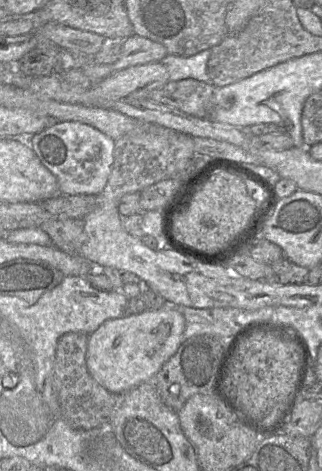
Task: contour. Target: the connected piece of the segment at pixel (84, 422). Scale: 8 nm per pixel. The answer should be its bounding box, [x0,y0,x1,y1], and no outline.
[51,332,122,430]

